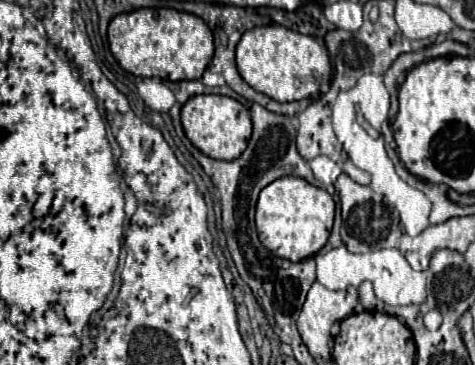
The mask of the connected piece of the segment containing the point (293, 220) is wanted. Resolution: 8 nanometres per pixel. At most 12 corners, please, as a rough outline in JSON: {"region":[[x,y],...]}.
{"region":[[299,177],[257,201],[261,243],[281,259],[313,257],[335,201]]}

